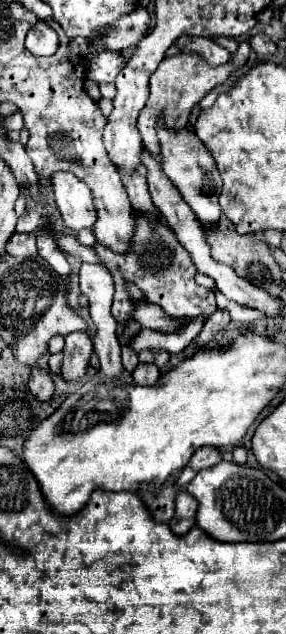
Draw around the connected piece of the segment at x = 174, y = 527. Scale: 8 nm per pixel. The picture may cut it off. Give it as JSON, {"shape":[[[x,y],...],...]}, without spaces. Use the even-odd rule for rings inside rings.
{"shape":[[[180,492],[176,496],[176,514],[168,524],[170,530],[178,536],[186,534],[196,522],[196,508],[198,508],[196,500],[188,492]]]}

